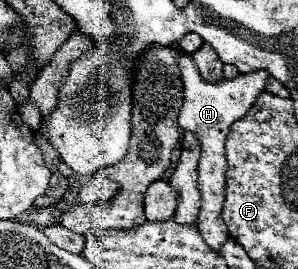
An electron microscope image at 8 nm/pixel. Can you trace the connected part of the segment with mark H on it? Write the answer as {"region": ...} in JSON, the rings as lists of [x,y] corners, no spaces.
{"region":[[[179,51],[179,69],[181,69],[181,79],[183,79],[183,107],[179,111],[177,123],[183,131],[191,131],[199,137],[201,141],[201,159],[199,159],[199,189],[201,189],[201,213],[197,221],[197,229],[201,231],[205,243],[221,253],[223,243],[227,241],[227,229],[225,223],[221,221],[221,205],[225,201],[225,171],[227,171],[227,159],[225,159],[225,139],[227,131],[233,121],[241,119],[247,111],[249,105],[255,103],[259,93],[265,89],[265,81],[269,73],[265,71],[255,71],[247,75],[239,75],[231,81],[223,83],[205,83],[201,75],[197,73],[197,67],[193,65],[191,55]]]}

